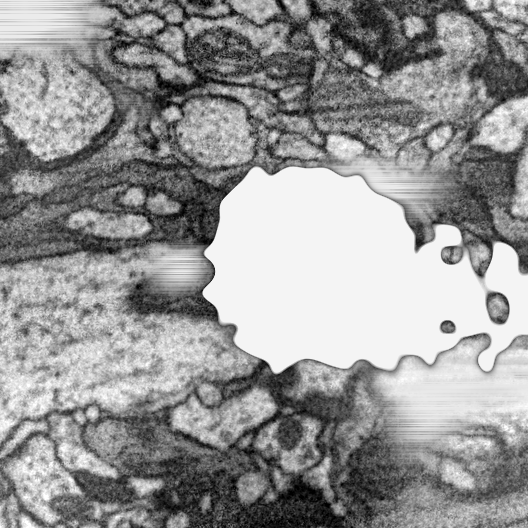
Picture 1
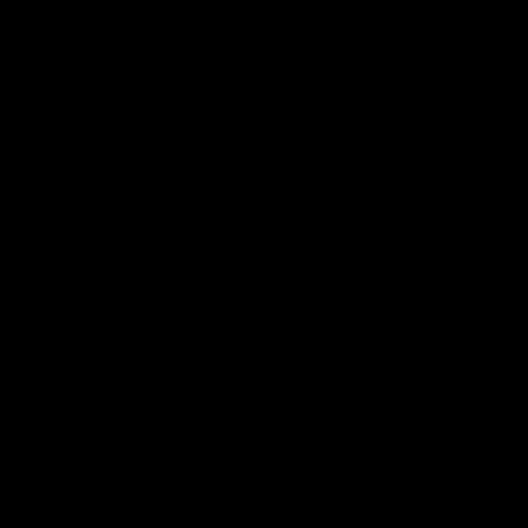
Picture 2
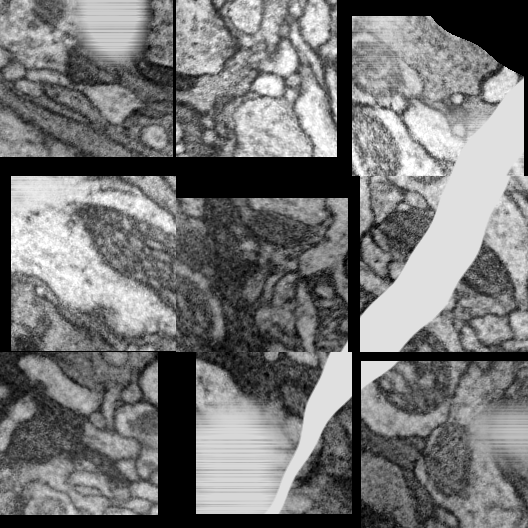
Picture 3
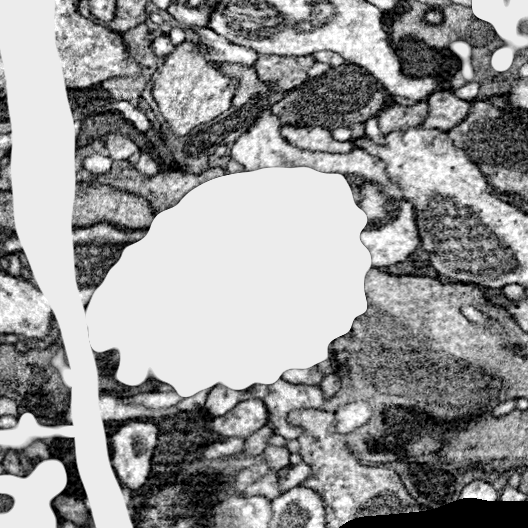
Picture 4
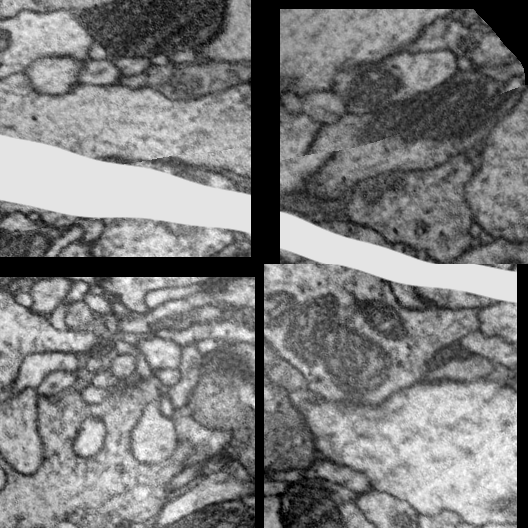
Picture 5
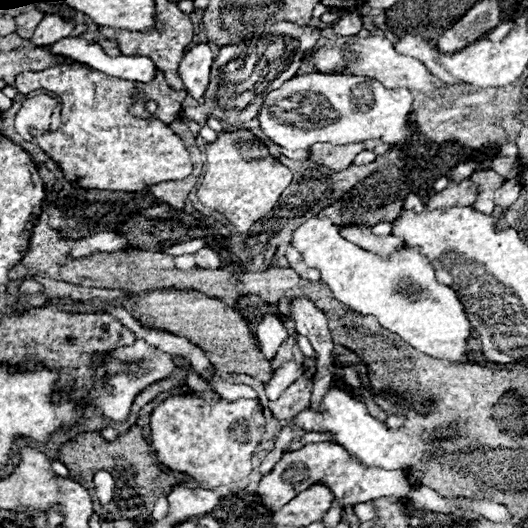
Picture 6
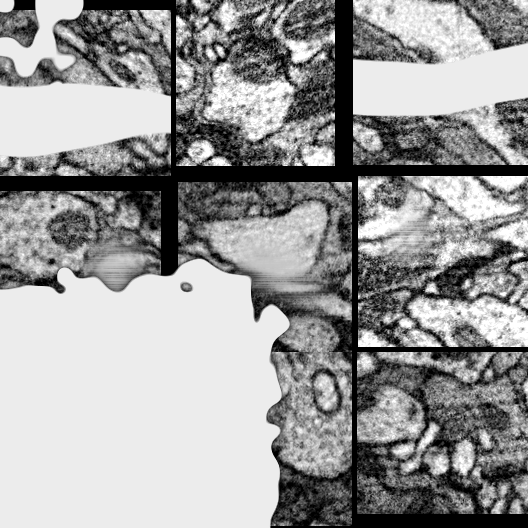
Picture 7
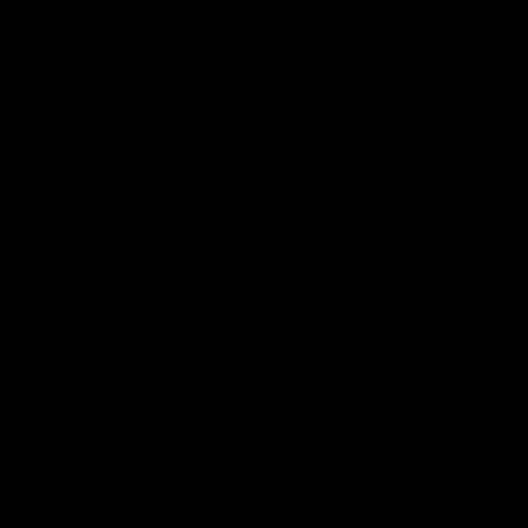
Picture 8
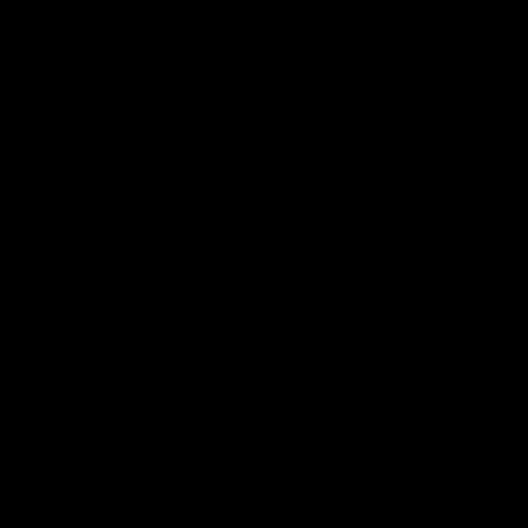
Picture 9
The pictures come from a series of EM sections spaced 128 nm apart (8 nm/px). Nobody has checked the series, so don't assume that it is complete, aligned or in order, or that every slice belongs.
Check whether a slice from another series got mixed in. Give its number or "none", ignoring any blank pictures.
5

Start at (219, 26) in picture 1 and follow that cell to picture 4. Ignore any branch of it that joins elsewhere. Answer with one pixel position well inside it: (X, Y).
(278, 20)

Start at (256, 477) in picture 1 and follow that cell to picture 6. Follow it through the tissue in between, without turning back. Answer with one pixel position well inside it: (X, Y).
(310, 506)

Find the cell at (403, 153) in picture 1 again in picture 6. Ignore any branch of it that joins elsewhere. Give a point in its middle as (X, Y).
(463, 194)

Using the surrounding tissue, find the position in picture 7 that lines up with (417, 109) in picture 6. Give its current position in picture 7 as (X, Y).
(443, 214)

